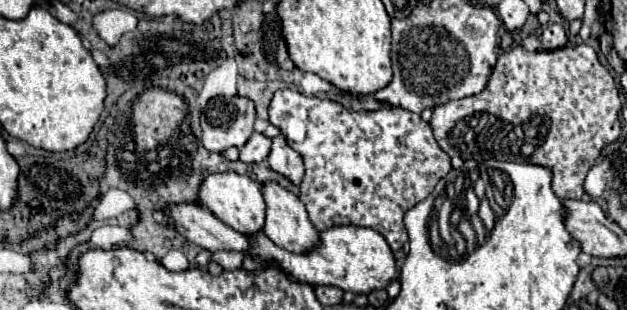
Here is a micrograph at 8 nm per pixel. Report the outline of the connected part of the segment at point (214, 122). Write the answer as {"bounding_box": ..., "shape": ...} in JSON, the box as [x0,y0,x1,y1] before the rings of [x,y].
{"bounding_box":[201,96,255,152],"shape":[[[243,96],[213,98],[201,116],[203,146],[209,152],[223,152],[231,146],[241,148],[253,134],[255,104]]]}

